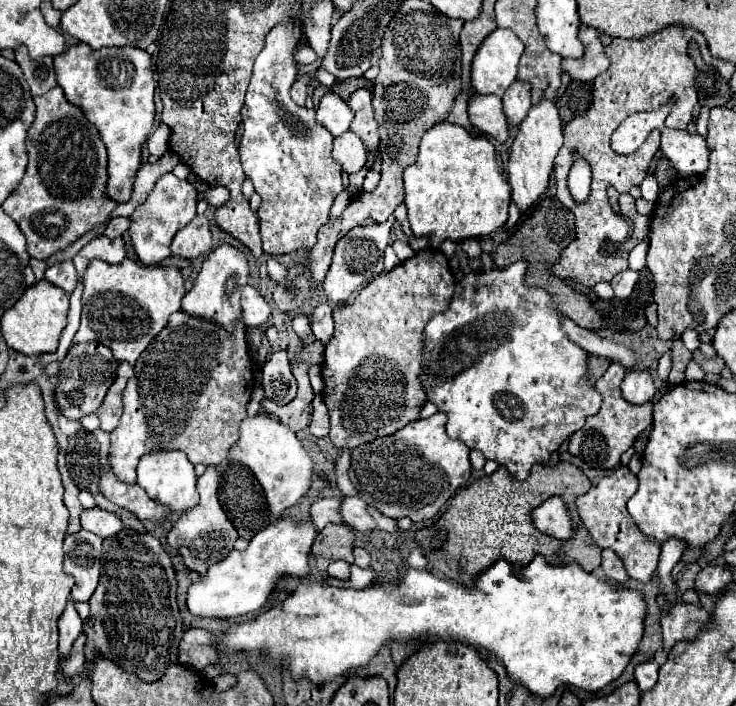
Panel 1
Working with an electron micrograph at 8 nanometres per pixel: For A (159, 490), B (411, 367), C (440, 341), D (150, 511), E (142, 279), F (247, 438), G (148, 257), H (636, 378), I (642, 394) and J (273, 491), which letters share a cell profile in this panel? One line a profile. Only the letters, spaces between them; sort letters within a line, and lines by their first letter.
A
B
C
D
E
F J
G
H I

